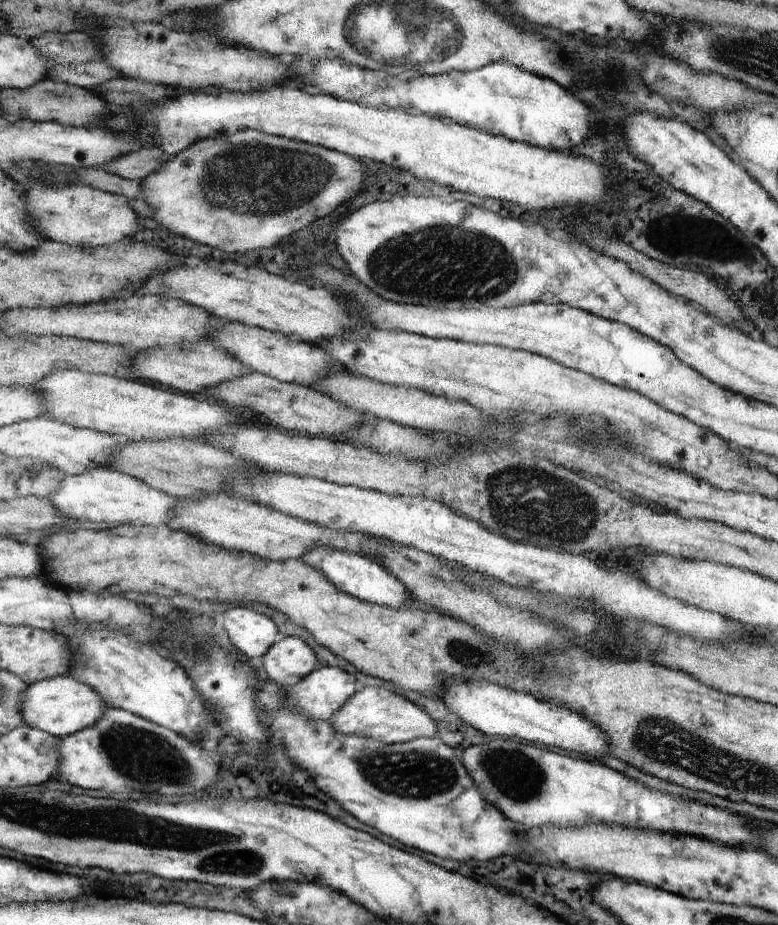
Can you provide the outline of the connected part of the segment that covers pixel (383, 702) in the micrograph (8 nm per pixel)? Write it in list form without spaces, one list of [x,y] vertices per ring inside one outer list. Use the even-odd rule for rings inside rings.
[[[365,687],[359,689],[336,711],[328,722],[339,732],[345,735],[358,735],[384,744],[405,743],[418,736],[436,736],[434,720],[415,703],[400,698],[384,687]]]

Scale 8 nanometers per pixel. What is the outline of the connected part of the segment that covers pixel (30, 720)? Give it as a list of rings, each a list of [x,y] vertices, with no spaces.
[[[72,674],[44,679],[33,683],[25,697],[25,722],[32,728],[49,732],[65,739],[85,728],[94,726],[108,710],[104,697],[89,684],[79,681]]]

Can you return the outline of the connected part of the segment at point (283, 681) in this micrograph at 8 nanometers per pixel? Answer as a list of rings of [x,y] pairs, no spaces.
[[[282,637],[258,662],[261,673],[266,679],[280,687],[294,686],[316,666],[314,652],[300,638]]]

